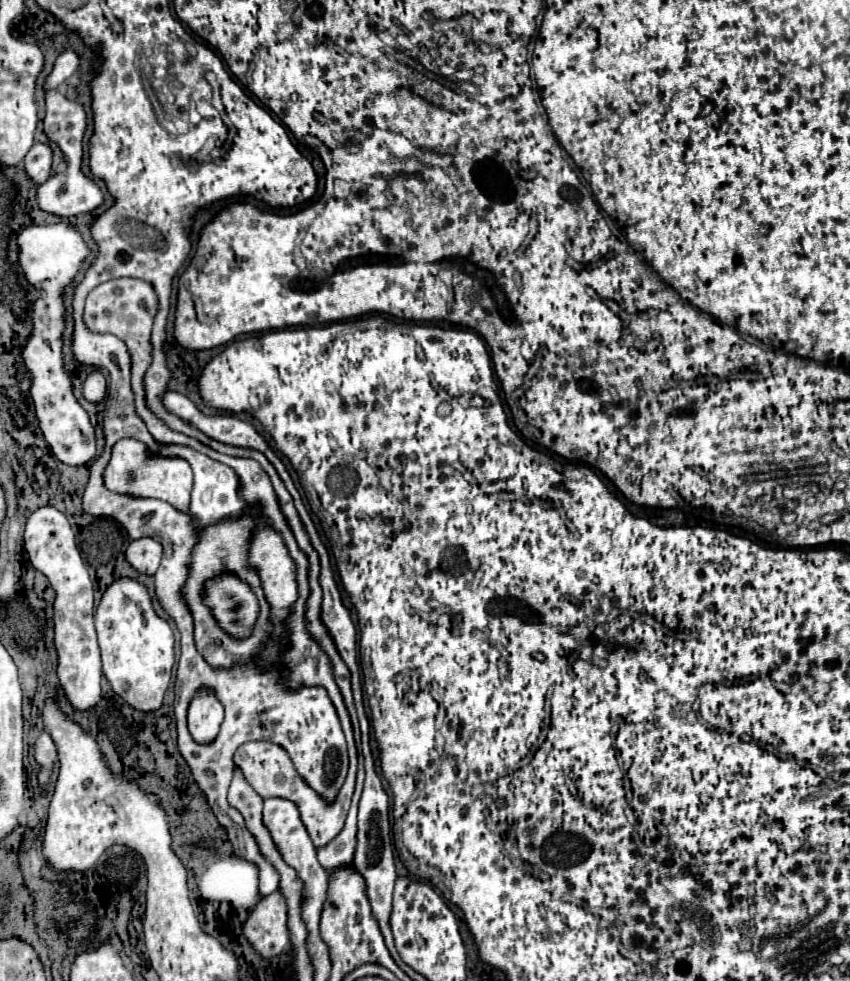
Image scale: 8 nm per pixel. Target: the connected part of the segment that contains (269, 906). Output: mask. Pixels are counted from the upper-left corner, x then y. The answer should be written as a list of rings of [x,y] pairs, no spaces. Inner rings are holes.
[[[276,890],[262,898],[250,912],[244,924],[244,936],[262,954],[262,958],[274,958],[290,944],[288,932],[288,906],[286,896]]]

